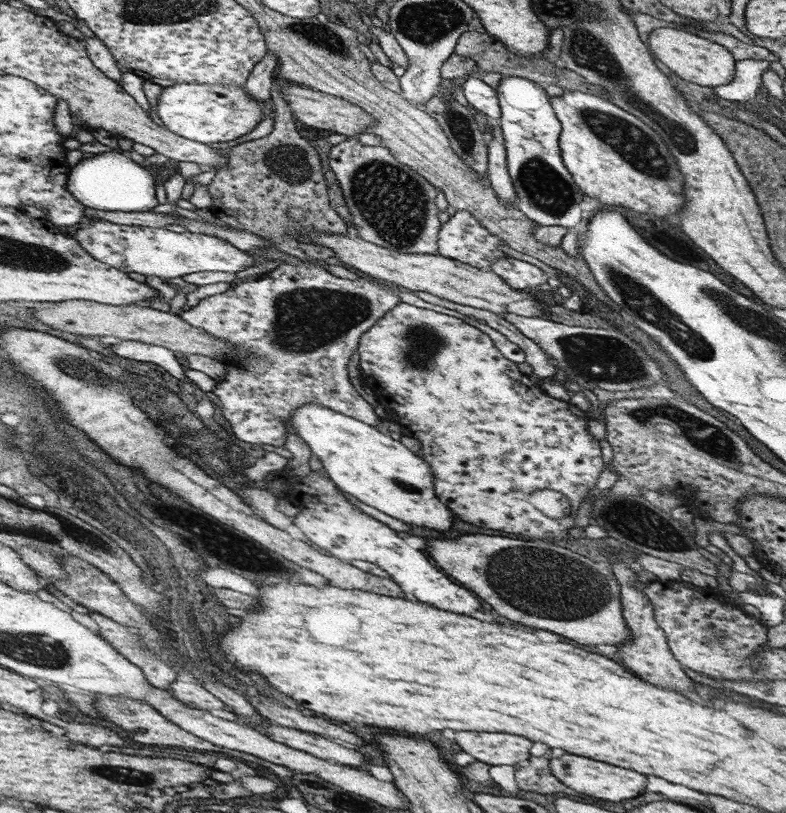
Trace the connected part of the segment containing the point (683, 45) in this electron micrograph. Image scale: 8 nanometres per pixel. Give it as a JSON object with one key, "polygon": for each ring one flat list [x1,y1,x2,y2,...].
{"polygon":[[674,27,658,28,648,38,652,52,674,71,679,78,700,86,720,86,730,84,735,75,736,60,732,53,721,44,706,40,689,31]]}

